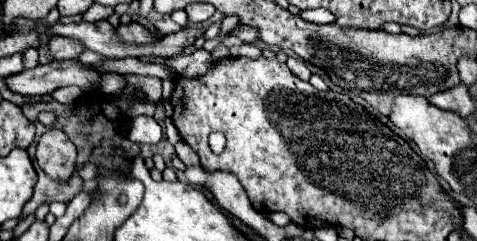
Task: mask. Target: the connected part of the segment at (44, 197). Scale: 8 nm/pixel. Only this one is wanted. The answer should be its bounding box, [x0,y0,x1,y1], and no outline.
[18,168,84,220]

